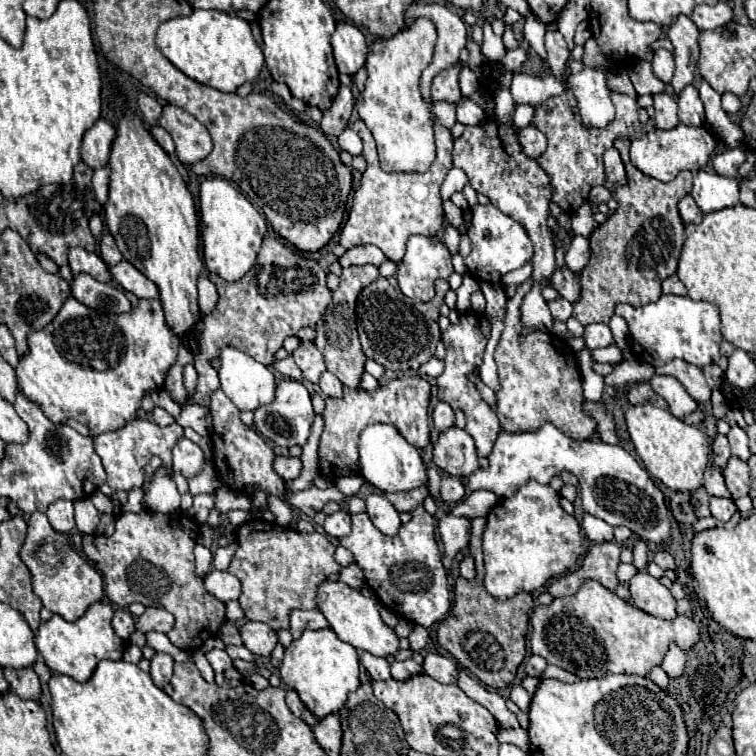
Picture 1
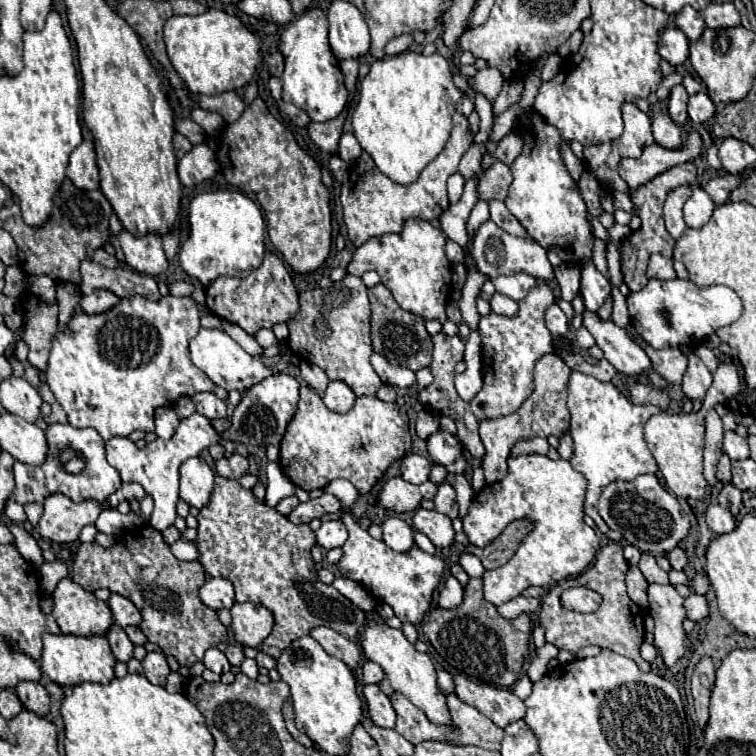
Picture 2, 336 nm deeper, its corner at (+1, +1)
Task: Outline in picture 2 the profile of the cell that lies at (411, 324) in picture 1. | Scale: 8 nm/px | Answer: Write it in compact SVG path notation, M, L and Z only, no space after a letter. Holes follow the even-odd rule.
M376 284L368 290L372 316L370 316L370 338L374 352L382 354L388 362L406 366L410 370L420 370L430 364L432 360L432 338L424 328L424 318L418 314L408 314L398 306L398 302L392 298L392 292L384 284Z

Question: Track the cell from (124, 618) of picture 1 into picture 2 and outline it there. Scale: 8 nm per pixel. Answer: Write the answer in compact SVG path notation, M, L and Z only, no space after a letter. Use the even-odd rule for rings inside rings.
M112 624L110 630L106 632L106 638L108 638L108 642L110 642L110 648L112 648L116 660L128 662L128 660L132 658L134 644L132 644L132 640L128 638L128 634L124 634L124 628Z

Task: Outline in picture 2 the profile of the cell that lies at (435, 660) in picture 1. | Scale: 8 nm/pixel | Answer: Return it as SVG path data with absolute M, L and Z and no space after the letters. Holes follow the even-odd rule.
M460 674L454 676L454 688L456 688L456 696L462 702L478 708L500 728L506 728L508 724L522 720L526 714L524 702L508 690L470 682L466 676Z

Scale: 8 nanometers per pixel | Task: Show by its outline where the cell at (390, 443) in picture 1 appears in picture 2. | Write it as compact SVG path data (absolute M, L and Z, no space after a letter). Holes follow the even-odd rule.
M406 454L400 460L400 476L410 484L422 484L428 480L432 464L420 454Z

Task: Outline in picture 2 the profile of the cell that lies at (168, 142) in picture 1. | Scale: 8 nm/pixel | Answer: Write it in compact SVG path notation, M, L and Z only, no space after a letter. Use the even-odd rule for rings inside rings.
M174 134L174 152L176 152L176 158L182 158L190 148L192 148L192 144L182 134Z

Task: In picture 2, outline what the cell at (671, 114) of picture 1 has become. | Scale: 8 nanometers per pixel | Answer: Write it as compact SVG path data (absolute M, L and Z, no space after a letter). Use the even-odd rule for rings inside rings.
M658 114L652 120L652 134L656 144L664 148L680 148L682 146L682 130L668 114Z

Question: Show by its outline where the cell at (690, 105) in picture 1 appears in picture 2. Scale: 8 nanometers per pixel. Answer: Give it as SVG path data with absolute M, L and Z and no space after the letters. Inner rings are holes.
M698 92L698 94L690 96L690 100L688 100L688 116L690 116L690 120L694 124L706 122L708 118L714 116L714 104L708 98L706 92Z

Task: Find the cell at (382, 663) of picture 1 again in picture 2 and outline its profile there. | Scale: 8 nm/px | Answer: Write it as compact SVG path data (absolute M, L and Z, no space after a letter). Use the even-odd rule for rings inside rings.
M366 660L362 664L362 672L364 672L364 684L380 684L384 680L384 670L376 662Z

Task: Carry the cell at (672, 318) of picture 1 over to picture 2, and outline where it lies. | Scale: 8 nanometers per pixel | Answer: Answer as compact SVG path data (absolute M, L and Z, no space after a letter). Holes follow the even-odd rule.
M648 280L648 284L628 296L628 312L632 326L640 338L652 348L680 346L690 340L702 340L712 336L718 328L732 324L742 314L742 302L738 294L728 286L696 286L690 280Z

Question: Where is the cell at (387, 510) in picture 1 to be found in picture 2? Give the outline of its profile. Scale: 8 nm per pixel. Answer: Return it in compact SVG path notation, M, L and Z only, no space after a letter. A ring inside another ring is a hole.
M396 516L386 518L382 522L382 532L384 532L384 538L382 538L384 544L390 546L396 552L406 552L406 550L410 550L414 546L412 528L404 520L400 520Z

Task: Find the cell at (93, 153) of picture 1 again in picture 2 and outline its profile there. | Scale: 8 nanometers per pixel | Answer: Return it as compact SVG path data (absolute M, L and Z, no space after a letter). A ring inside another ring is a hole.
M84 140L72 154L66 176L74 182L76 188L82 190L96 190L100 184L98 178L98 164L96 164L96 150L94 142Z

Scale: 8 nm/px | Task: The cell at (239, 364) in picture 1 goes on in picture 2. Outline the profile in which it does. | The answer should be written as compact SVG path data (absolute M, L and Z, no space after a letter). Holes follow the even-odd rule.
M200 328L200 332L196 334L196 338L190 340L190 358L192 362L220 388L224 388L226 392L230 390L238 390L238 392L246 392L248 388L256 386L258 382L262 382L264 378L272 376L272 368L268 368L262 360L252 358L240 344L236 344L226 332L222 330L208 330L208 328Z

